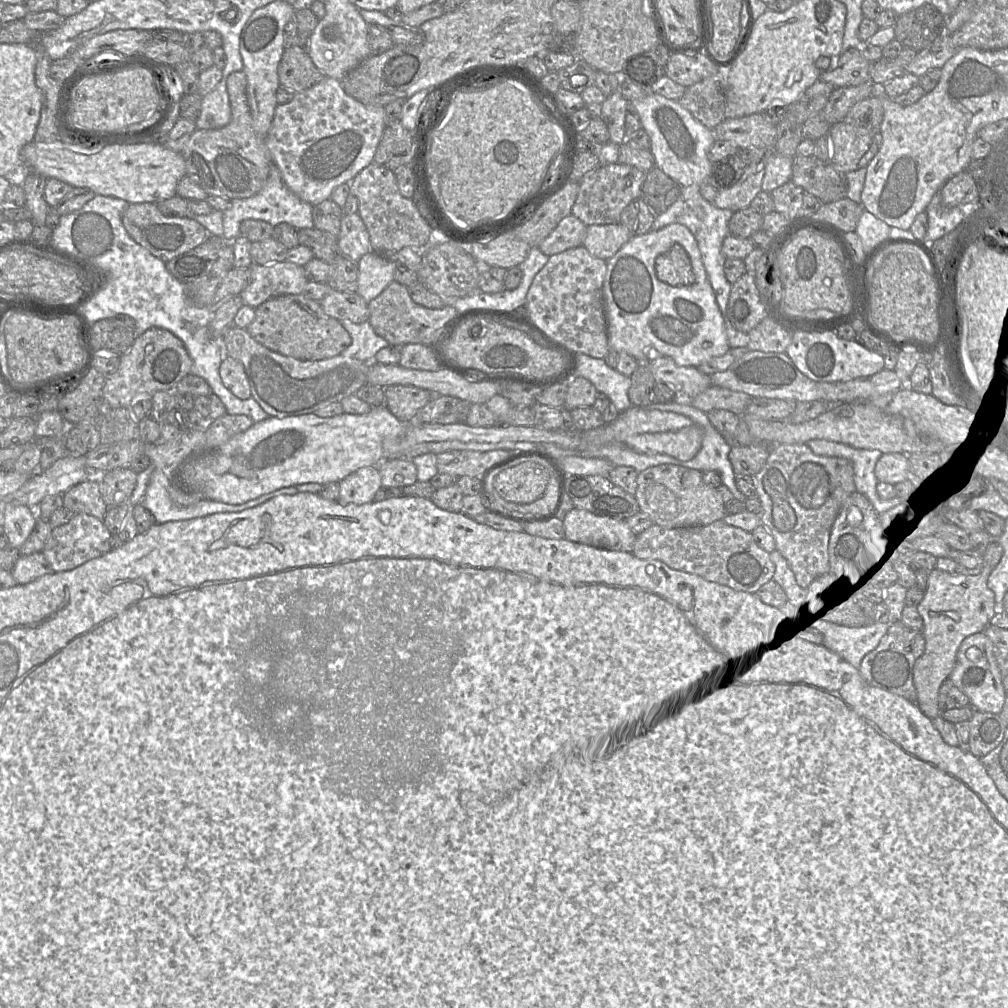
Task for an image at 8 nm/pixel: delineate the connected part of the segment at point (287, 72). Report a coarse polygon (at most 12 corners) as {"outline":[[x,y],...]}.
{"outline":[[299,46],[285,48],[280,85],[304,91],[326,78]]}

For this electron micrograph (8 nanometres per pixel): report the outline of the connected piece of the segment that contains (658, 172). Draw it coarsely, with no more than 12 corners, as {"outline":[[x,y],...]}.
{"outline":[[661,169],[645,173],[642,198],[656,215],[679,197],[681,186]]}

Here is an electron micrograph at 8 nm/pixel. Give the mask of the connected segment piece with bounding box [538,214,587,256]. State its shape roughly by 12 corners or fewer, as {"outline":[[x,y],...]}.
{"outline":[[563,218],[539,244],[551,256],[581,246],[585,225]]}

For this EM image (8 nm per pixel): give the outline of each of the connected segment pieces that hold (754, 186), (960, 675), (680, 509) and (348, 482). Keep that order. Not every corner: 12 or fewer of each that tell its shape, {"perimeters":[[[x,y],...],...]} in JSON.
{"perimeters":[[[765,160],[745,166],[713,205],[732,212],[750,207],[762,190]],[[984,631],[962,642],[949,679],[974,710],[1001,713],[1006,694]],[[672,464],[638,473],[639,511],[665,528],[723,516],[702,472]],[[378,466],[360,468],[340,484],[339,502],[364,505],[382,487]]]}

